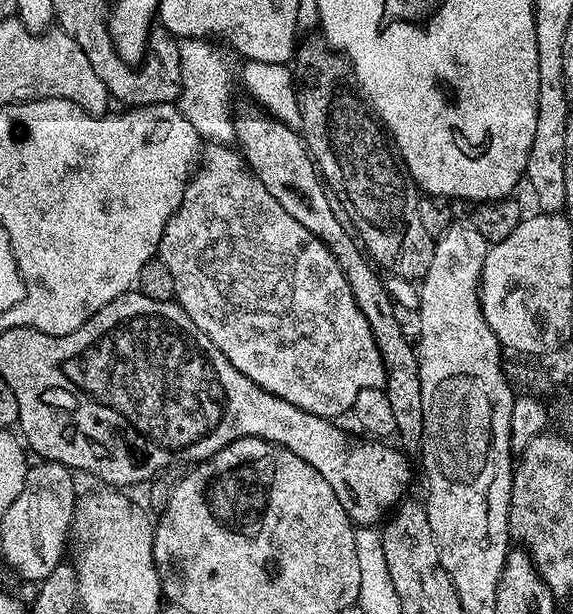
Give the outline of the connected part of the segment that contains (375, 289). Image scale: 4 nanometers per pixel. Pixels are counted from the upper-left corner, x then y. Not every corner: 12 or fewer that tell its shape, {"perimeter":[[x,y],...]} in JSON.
{"perimeter":[[263,110],[235,142],[266,193],[334,253],[384,362],[398,439],[419,452],[420,360],[381,272],[301,136]]}

